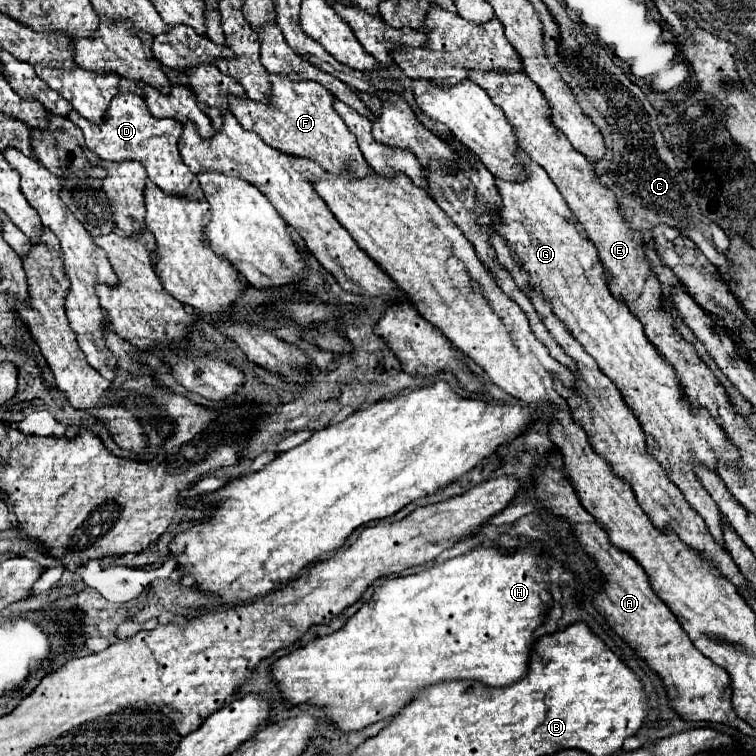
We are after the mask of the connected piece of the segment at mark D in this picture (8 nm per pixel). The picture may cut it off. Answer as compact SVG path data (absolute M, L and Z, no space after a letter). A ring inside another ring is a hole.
M119 92L117 96L113 96L101 124L93 124L93 122L85 120L75 110L69 112L67 118L81 128L87 148L91 152L95 152L99 158L113 160L113 162L139 160L145 166L149 178L165 192L193 196L193 198L203 196L197 176L189 170L189 166L185 166L185 162L181 160L179 150L177 150L177 140L183 132L183 124L173 118L159 120L159 118L151 116L141 96L137 96L133 92Z

